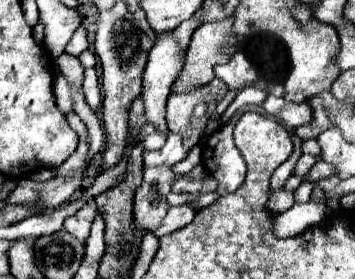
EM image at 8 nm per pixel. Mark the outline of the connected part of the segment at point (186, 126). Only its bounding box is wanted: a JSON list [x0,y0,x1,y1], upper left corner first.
[167,79,229,149]

